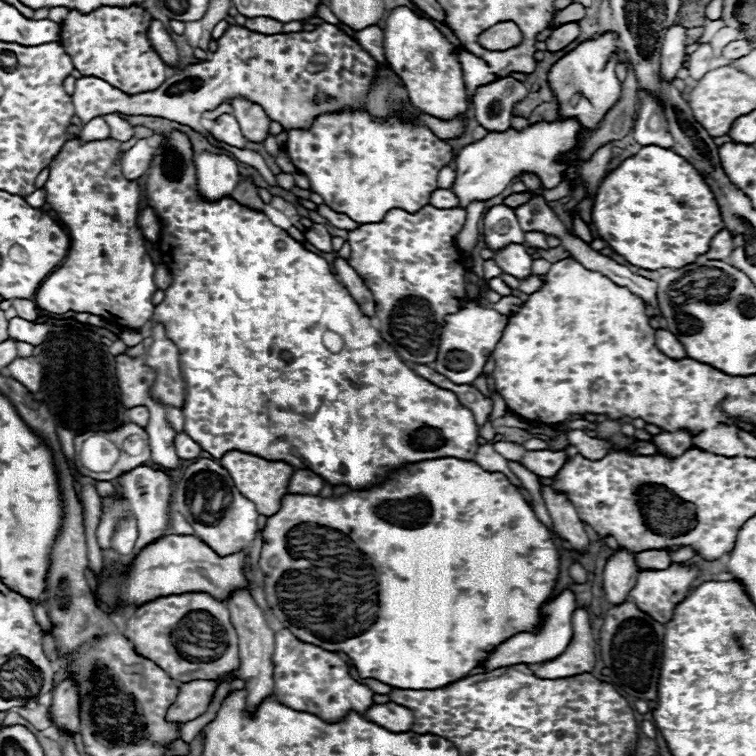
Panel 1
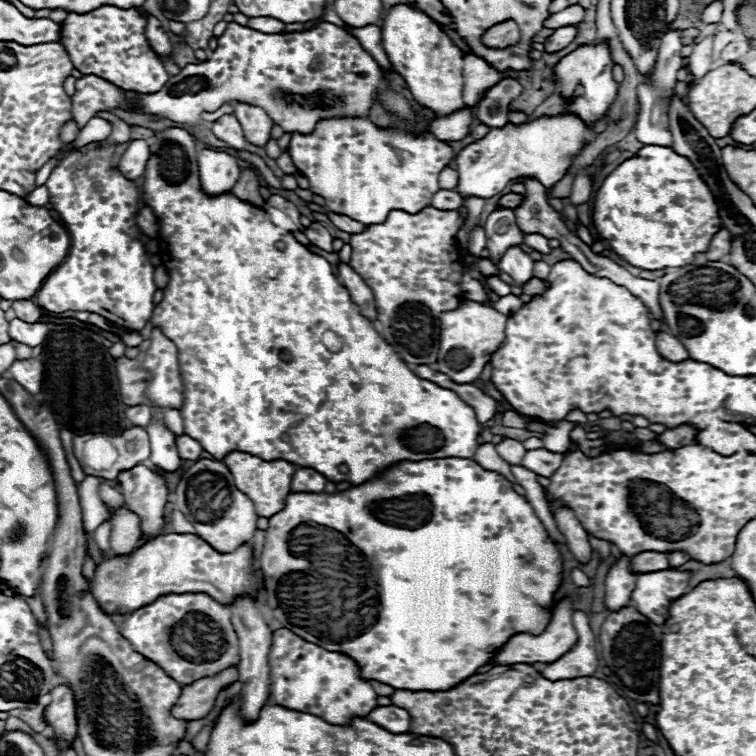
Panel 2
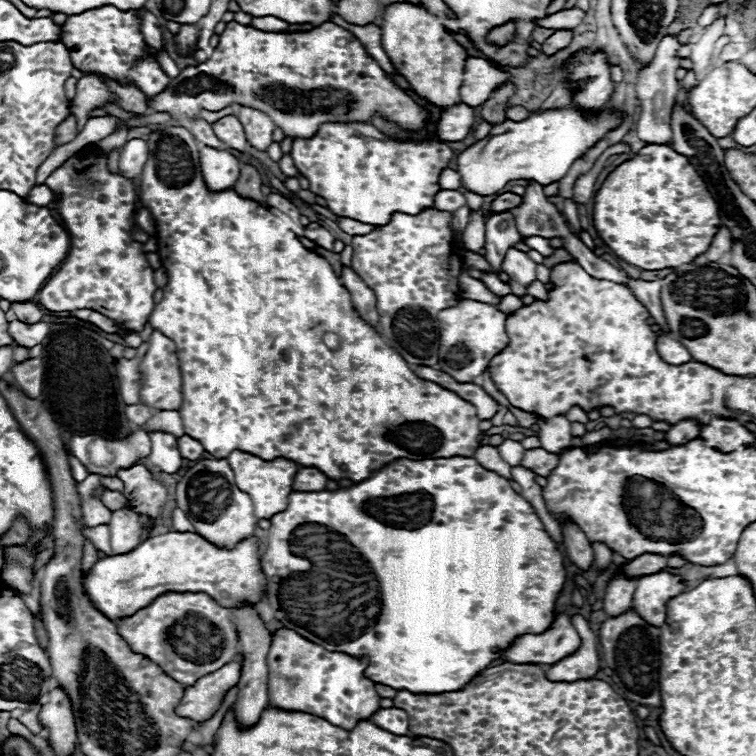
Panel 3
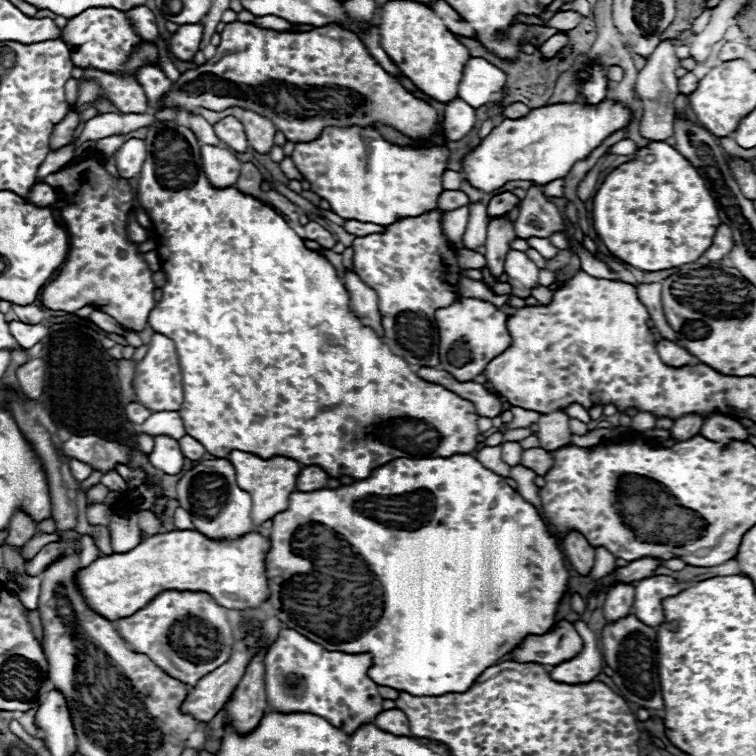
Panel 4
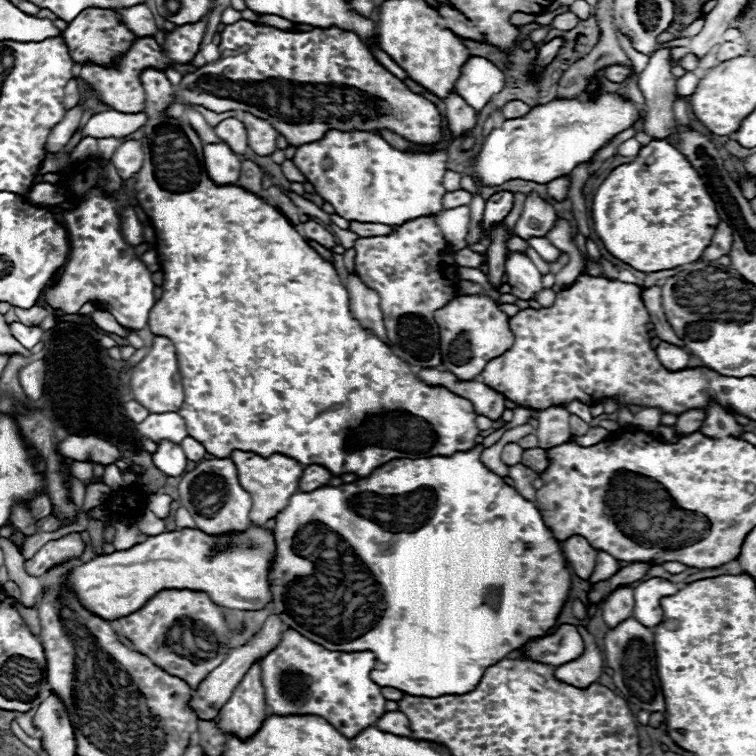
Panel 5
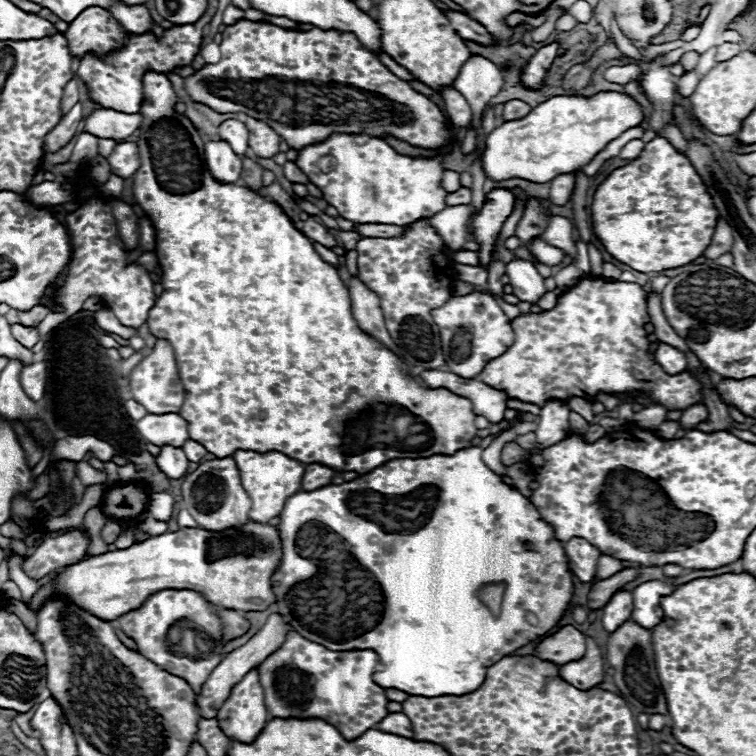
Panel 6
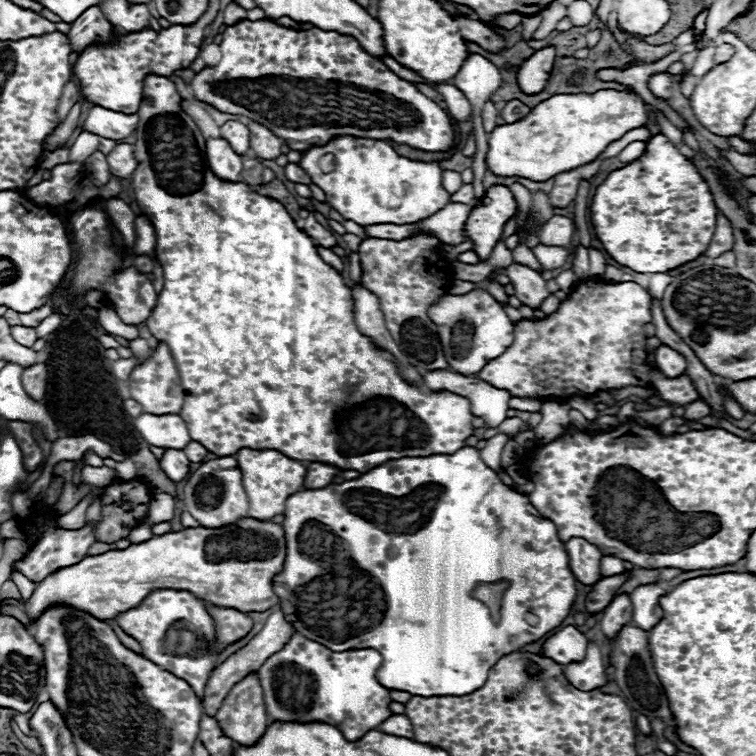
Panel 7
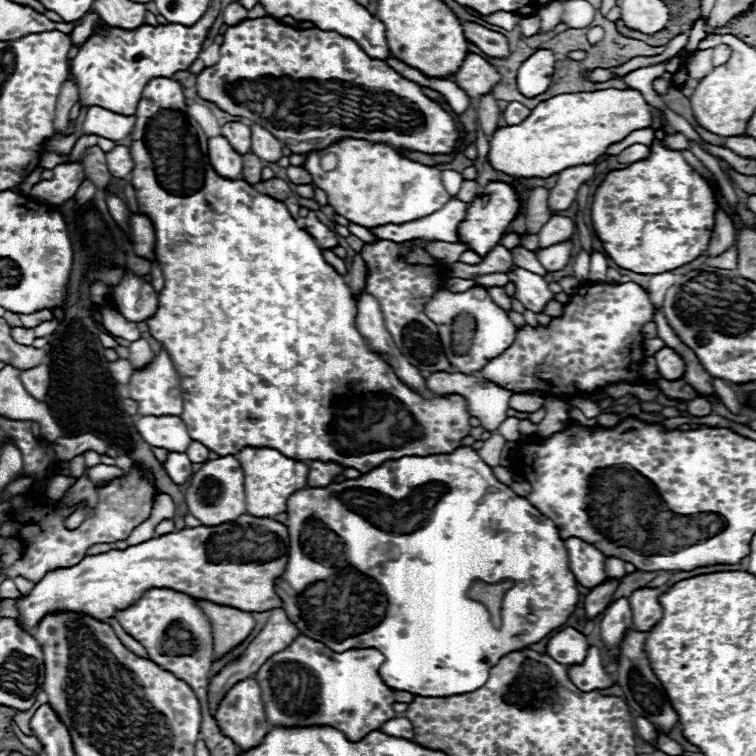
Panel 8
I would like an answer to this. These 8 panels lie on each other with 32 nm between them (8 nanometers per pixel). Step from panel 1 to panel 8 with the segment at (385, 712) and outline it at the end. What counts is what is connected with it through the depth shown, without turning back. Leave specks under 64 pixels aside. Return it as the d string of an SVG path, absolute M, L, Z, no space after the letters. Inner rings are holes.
M398 716L398 718L392 718L392 720L384 722L384 724L380 726L380 732L388 734L388 736L396 736L396 738L414 740L414 726L412 726L410 720L404 718L404 716Z

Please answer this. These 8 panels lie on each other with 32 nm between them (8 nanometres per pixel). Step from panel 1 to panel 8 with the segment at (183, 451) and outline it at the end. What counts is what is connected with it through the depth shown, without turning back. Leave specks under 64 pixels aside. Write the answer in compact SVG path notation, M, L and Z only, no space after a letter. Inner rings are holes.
M192 440L190 446L188 446L188 450L186 450L186 454L188 454L188 458L190 458L192 462L206 462L208 456L210 456L210 450L208 450L204 444Z

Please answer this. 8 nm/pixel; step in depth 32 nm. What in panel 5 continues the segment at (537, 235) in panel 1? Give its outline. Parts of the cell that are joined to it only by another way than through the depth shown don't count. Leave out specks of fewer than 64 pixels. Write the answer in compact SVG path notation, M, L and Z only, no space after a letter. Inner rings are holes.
M530 238L528 240L530 248L534 248L546 262L554 262L560 256L560 250L554 248L546 238Z

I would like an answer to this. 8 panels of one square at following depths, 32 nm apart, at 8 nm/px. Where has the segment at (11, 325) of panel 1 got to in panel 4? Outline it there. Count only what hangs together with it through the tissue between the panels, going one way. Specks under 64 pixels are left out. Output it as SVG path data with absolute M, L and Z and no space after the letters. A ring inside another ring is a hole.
M14 320L14 322L10 322L10 334L16 338L16 342L22 348L28 350L48 334L48 326L44 322L40 322L40 324L24 324L24 322Z

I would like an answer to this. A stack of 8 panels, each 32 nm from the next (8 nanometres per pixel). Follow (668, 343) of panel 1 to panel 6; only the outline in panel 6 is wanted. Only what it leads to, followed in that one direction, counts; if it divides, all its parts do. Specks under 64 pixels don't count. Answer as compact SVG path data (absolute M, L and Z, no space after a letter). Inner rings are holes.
M664 342L658 344L658 348L654 350L654 354L656 354L656 360L660 362L660 366L662 366L668 374L678 374L678 372L682 372L682 370L688 366L686 354L680 352L680 350L676 350L674 346L664 344Z

